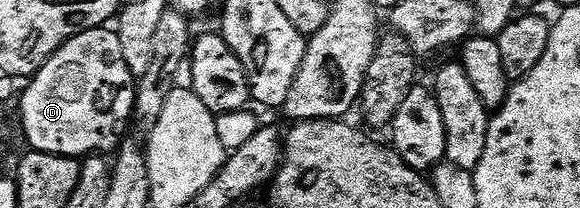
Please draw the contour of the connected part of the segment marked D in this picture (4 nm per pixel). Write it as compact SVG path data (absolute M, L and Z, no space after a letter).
M104 26L101 28L94 28L93 30L85 30L81 34L71 36L57 49L54 56L43 63L41 70L36 72L31 84L27 89L22 89L21 99L19 104L19 116L23 119L23 136L31 143L30 147L37 152L48 152L54 156L74 156L76 158L86 158L92 154L108 154L114 153L120 147L121 141L124 139L123 131L127 128L127 123L130 125L133 120L133 113L135 110L135 85L136 81L131 75L129 66L125 66L125 57L121 54L121 42L119 41L118 31L112 30L110 27Z

